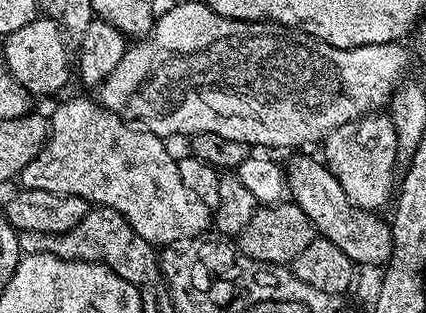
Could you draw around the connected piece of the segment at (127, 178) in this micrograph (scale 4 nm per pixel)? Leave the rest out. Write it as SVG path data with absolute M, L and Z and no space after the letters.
M86 97L56 106L48 120L50 138L40 155L22 169L21 188L80 195L95 206L112 207L128 219L140 239L155 247L186 241L211 228L212 210L180 183L175 154L166 150L163 138L121 121L97 100Z

